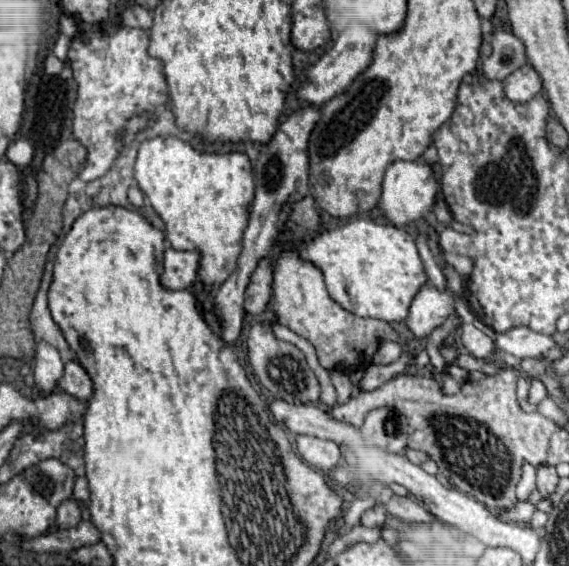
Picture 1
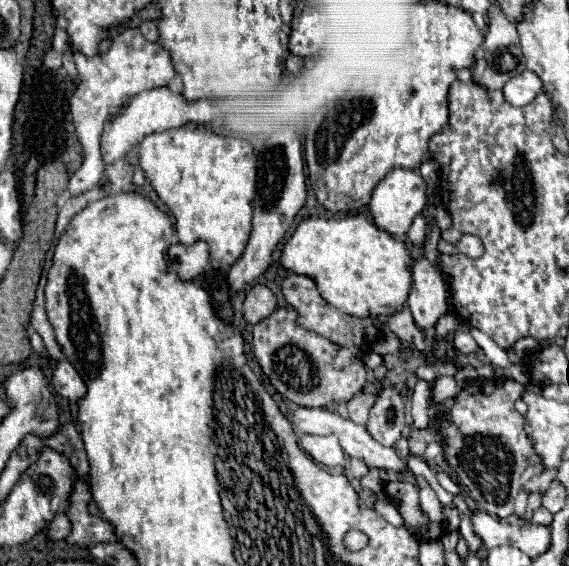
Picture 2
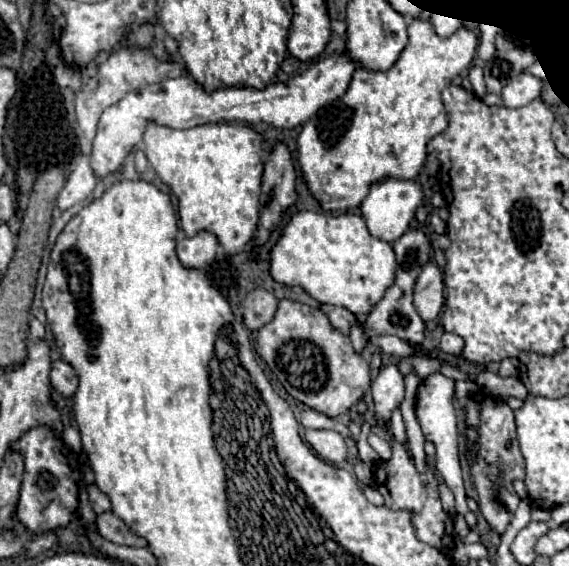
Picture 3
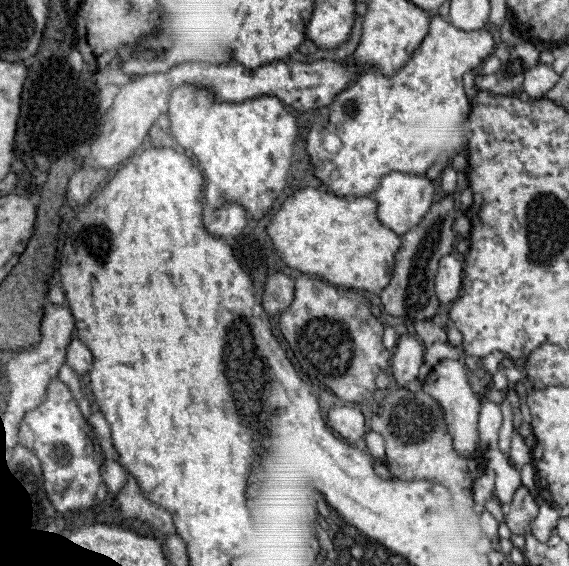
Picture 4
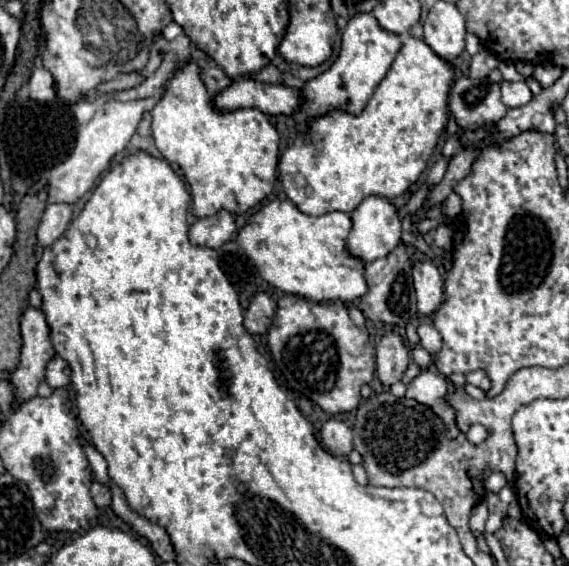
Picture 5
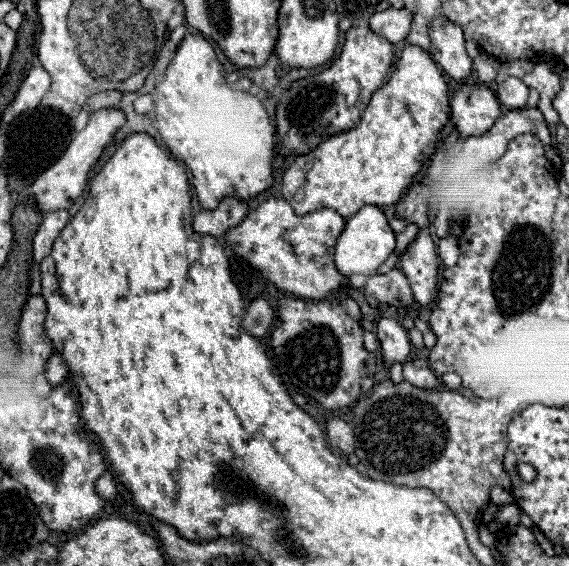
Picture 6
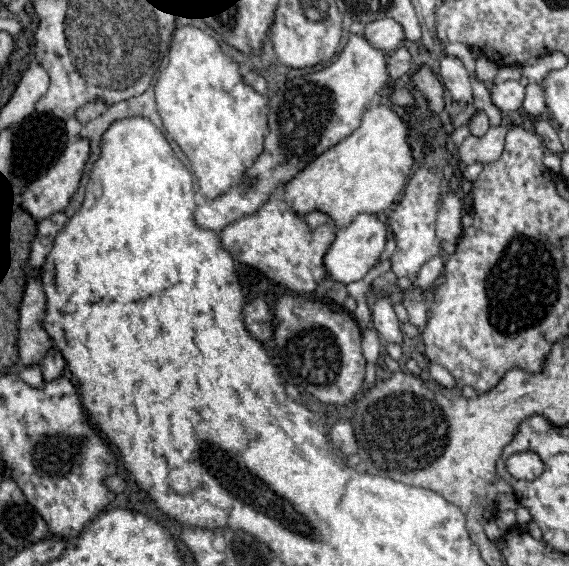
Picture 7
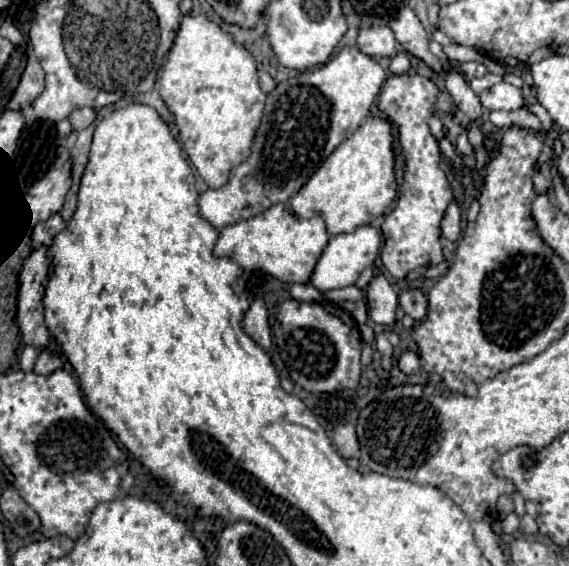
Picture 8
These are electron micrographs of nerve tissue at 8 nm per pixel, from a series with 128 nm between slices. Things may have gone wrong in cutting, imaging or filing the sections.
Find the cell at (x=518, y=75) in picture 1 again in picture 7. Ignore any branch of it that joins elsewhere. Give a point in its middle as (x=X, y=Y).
(x=509, y=96)

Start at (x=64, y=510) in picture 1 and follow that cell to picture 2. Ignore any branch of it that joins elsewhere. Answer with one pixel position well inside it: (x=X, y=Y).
(x=60, y=528)

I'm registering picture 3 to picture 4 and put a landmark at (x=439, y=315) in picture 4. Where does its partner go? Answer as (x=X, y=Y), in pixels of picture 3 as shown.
(x=421, y=329)

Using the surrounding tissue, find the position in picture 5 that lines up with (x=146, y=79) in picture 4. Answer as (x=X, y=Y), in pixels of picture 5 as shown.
(x=124, y=98)

